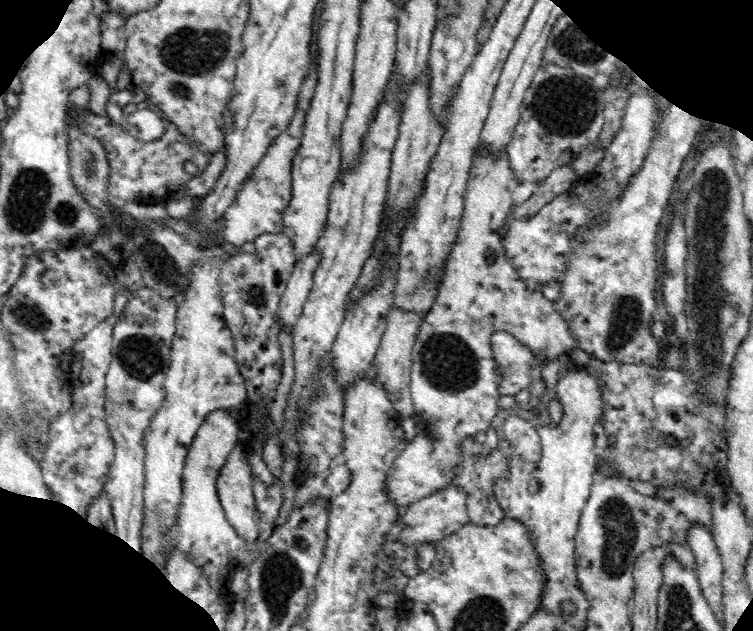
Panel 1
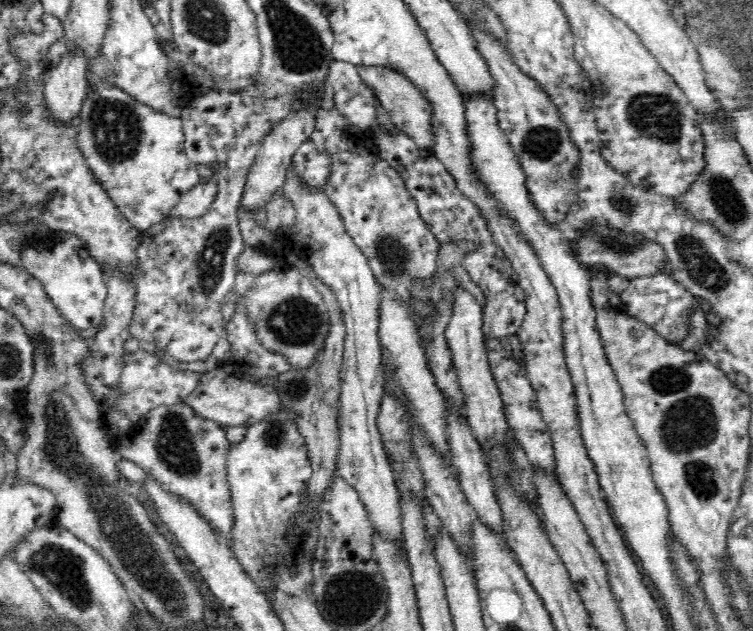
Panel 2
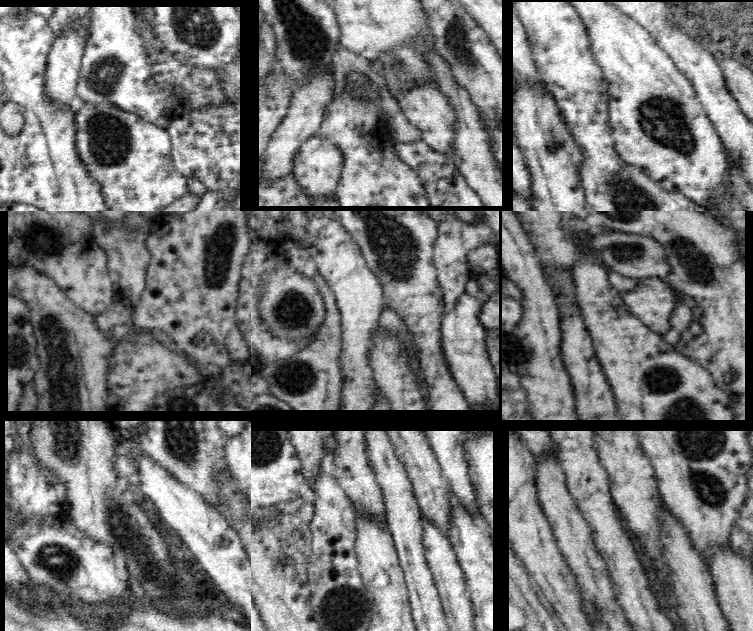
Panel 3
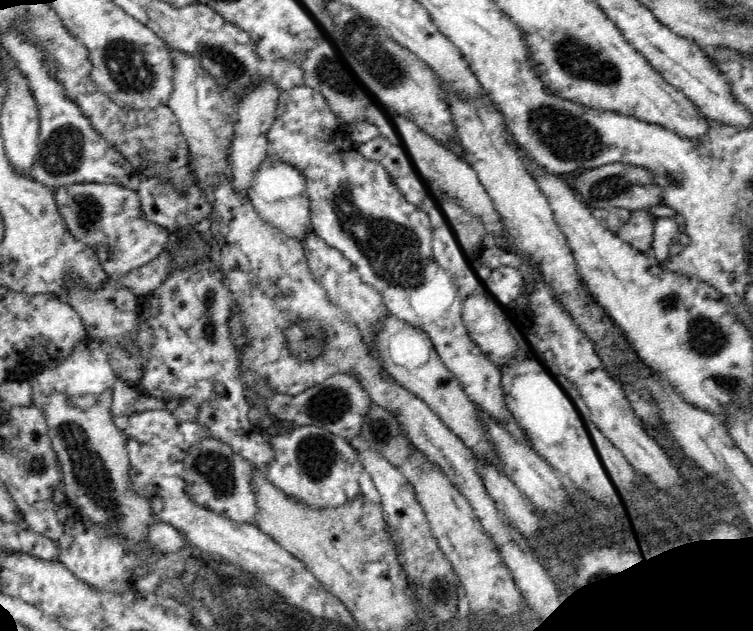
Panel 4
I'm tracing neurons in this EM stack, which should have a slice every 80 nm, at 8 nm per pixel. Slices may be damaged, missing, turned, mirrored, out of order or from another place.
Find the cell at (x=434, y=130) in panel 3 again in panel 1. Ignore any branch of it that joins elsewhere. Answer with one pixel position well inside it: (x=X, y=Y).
(x=234, y=492)

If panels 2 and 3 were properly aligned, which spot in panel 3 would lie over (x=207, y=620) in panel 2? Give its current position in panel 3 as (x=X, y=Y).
(x=211, y=620)

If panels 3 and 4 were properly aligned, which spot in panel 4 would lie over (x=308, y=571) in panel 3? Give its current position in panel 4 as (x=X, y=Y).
(x=395, y=565)

